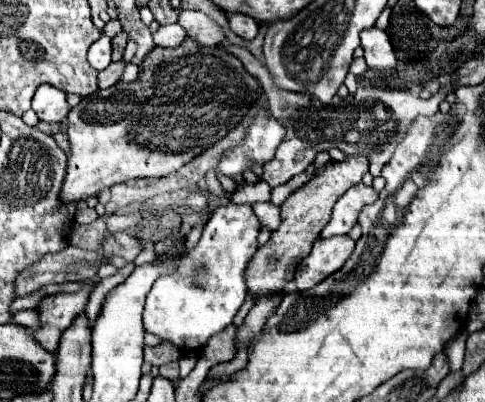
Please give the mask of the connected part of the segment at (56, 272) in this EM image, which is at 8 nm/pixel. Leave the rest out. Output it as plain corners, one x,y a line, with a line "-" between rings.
68,246
56,254
46,254
38,264
30,266
16,278
16,296
26,296
46,284
62,284
66,282
66,270
74,270
74,262
94,262
94,258
100,258
100,254
76,246

